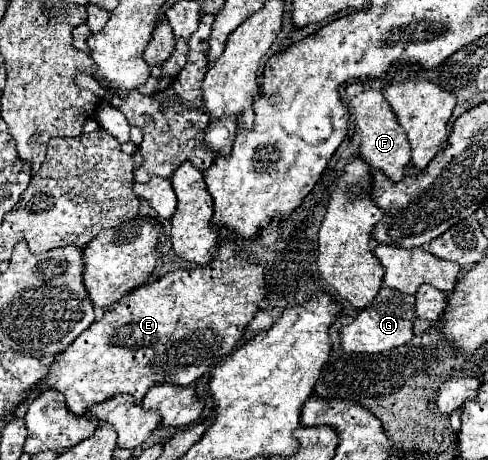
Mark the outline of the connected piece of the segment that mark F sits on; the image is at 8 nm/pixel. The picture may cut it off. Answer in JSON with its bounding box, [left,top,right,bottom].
[345,82,411,182]

